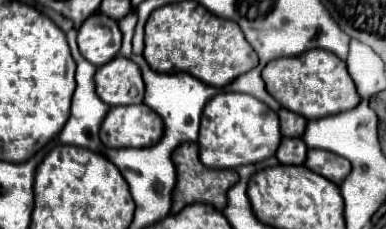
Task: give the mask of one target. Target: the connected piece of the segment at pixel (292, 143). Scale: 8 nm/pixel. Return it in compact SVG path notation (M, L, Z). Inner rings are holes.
M282 138L282 144L276 152L276 158L280 160L280 164L292 164L292 166L300 166L306 160L306 152L308 146L304 144L302 138L294 140L294 138Z

